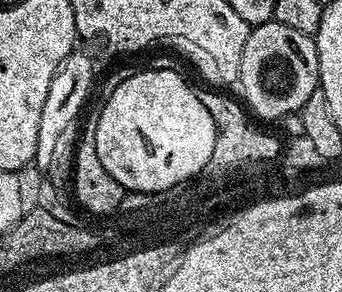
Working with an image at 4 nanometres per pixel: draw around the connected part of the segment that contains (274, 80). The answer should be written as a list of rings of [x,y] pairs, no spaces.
[[[275,18],[265,24],[255,25],[249,31],[246,50],[242,50],[242,66],[240,67],[239,87],[244,87],[243,103],[250,109],[253,117],[261,116],[264,120],[280,120],[283,116],[299,113],[310,98],[310,94],[318,91],[320,71],[318,70],[318,54],[313,37],[302,34],[302,30],[294,30],[294,26],[286,26]]]

